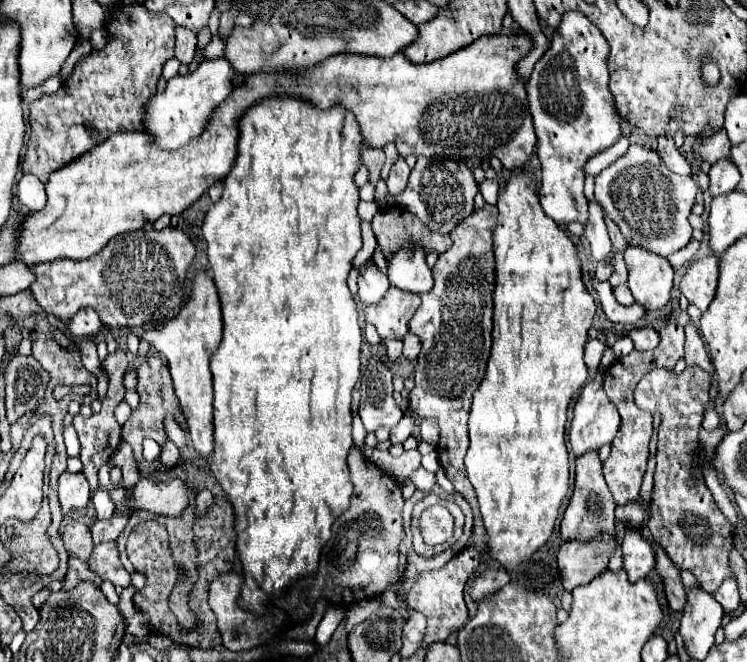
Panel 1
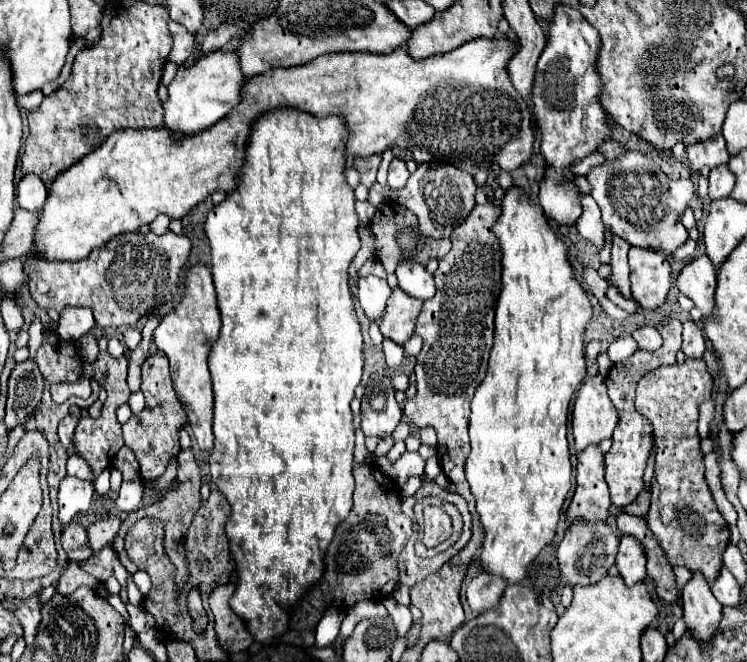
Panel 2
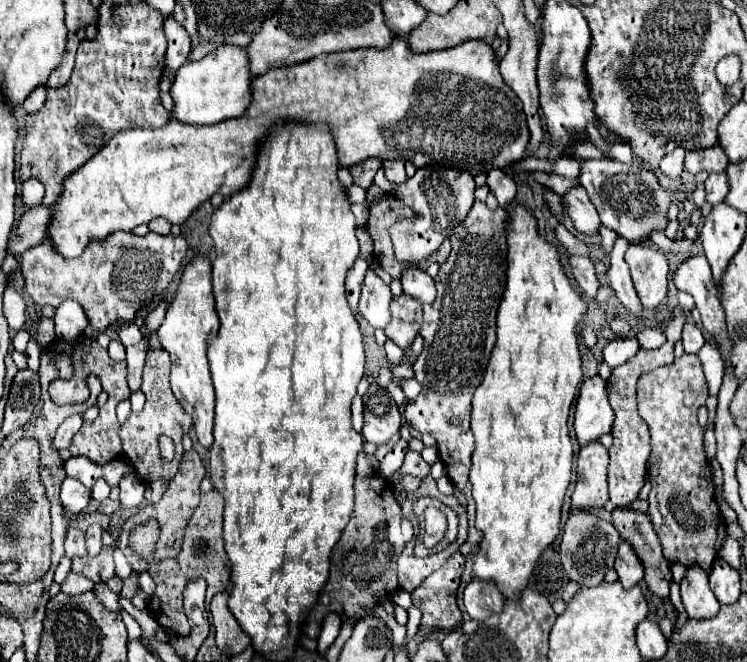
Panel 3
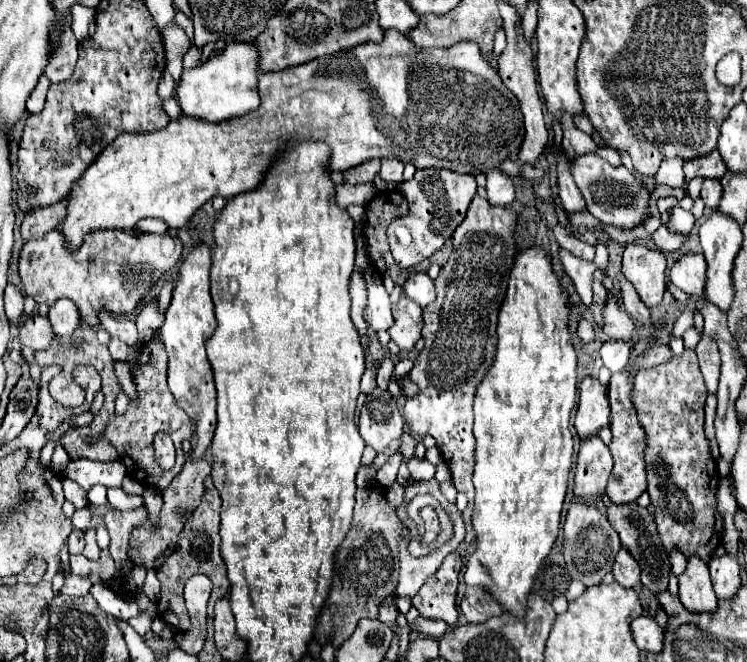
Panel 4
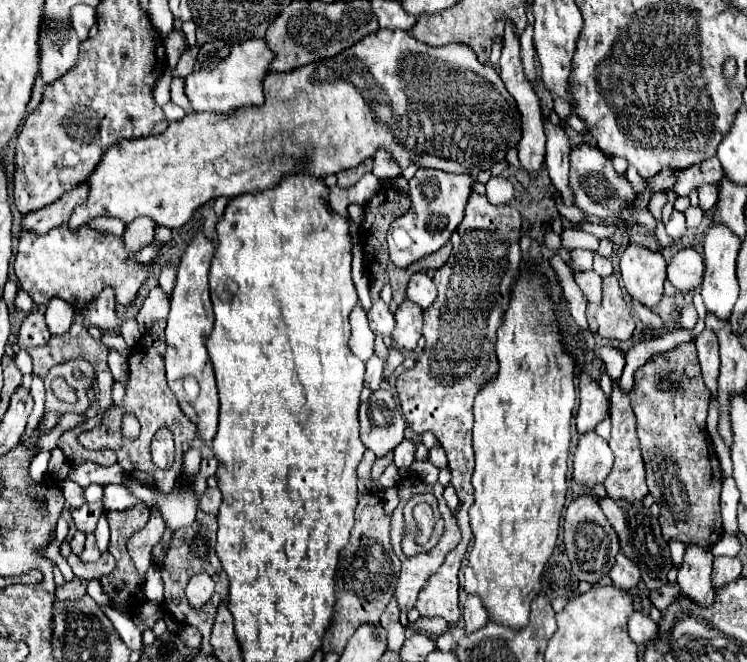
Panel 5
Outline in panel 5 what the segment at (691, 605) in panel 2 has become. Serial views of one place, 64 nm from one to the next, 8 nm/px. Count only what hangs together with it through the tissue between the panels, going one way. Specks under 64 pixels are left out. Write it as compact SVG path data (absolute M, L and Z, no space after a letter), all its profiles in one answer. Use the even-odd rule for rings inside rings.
M686 546L684 560L678 568L678 584L686 592L690 600L694 600L700 606L706 606L712 602L714 586L710 580L712 572L712 552L704 550L700 546Z

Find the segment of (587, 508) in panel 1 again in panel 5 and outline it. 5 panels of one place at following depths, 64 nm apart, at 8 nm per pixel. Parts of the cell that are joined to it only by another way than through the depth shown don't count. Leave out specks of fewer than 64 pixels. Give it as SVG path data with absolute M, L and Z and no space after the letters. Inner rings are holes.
M594 430L578 436L578 446L574 452L574 480L586 488L602 484L610 474L614 454L606 440L602 440Z

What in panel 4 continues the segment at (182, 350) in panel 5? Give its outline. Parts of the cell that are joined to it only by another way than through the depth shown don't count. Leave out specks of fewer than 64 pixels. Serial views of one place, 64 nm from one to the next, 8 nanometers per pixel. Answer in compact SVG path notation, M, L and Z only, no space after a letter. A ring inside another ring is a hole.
M196 244L180 266L172 302L166 310L166 320L160 332L170 360L168 388L176 400L184 400L190 406L192 416L198 416L196 418L198 442L206 446L210 446L216 428L216 388L214 388L212 368L206 358L204 342L212 336L214 328L216 328L216 318L214 318L214 304L210 298L210 248L206 244ZM192 386L198 390L196 396L188 394Z

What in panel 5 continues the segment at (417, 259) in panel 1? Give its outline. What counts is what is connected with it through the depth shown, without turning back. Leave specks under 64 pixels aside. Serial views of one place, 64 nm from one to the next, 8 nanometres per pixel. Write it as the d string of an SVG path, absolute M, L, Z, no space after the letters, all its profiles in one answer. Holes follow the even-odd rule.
M424 272L414 274L412 280L408 282L408 300L422 306L424 310L436 300L436 286L432 282L432 278Z

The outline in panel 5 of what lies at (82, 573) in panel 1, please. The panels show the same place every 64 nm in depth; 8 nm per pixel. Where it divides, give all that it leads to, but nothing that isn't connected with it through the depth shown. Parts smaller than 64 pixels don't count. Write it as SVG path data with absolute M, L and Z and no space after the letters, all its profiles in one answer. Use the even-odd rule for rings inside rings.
M74 578L72 582L66 582L64 586L56 588L56 598L58 600L78 600L86 594L86 580L82 578Z

